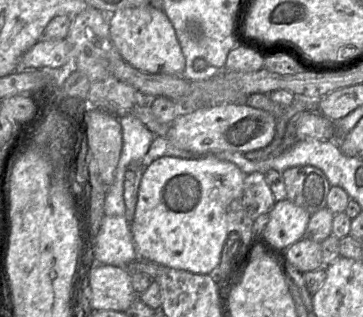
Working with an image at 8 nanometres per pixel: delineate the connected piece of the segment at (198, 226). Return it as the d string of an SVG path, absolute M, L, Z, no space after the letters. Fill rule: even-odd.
M214 154L188 159L164 156L153 161L142 175L135 216L130 224L138 257L160 266L211 275L221 262L227 238L228 207L233 200L243 197L246 175L235 164L220 160Z

